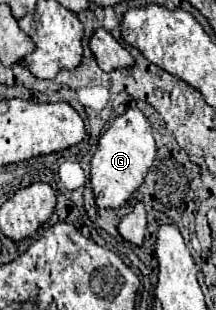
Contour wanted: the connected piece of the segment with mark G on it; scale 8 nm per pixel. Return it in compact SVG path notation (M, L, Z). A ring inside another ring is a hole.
M128 108L120 114L112 126L100 136L98 148L90 162L90 184L94 190L96 204L102 208L120 208L130 194L142 184L148 168L154 162L156 146L152 126L138 108Z

